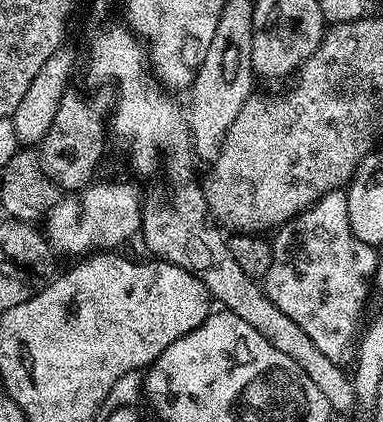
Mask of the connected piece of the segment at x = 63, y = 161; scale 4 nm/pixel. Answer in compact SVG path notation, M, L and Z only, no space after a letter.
M69 90L59 103L55 120L41 140L39 155L43 170L66 193L80 192L94 179L101 155L105 152L107 140L107 112L93 100L88 100L81 92Z

